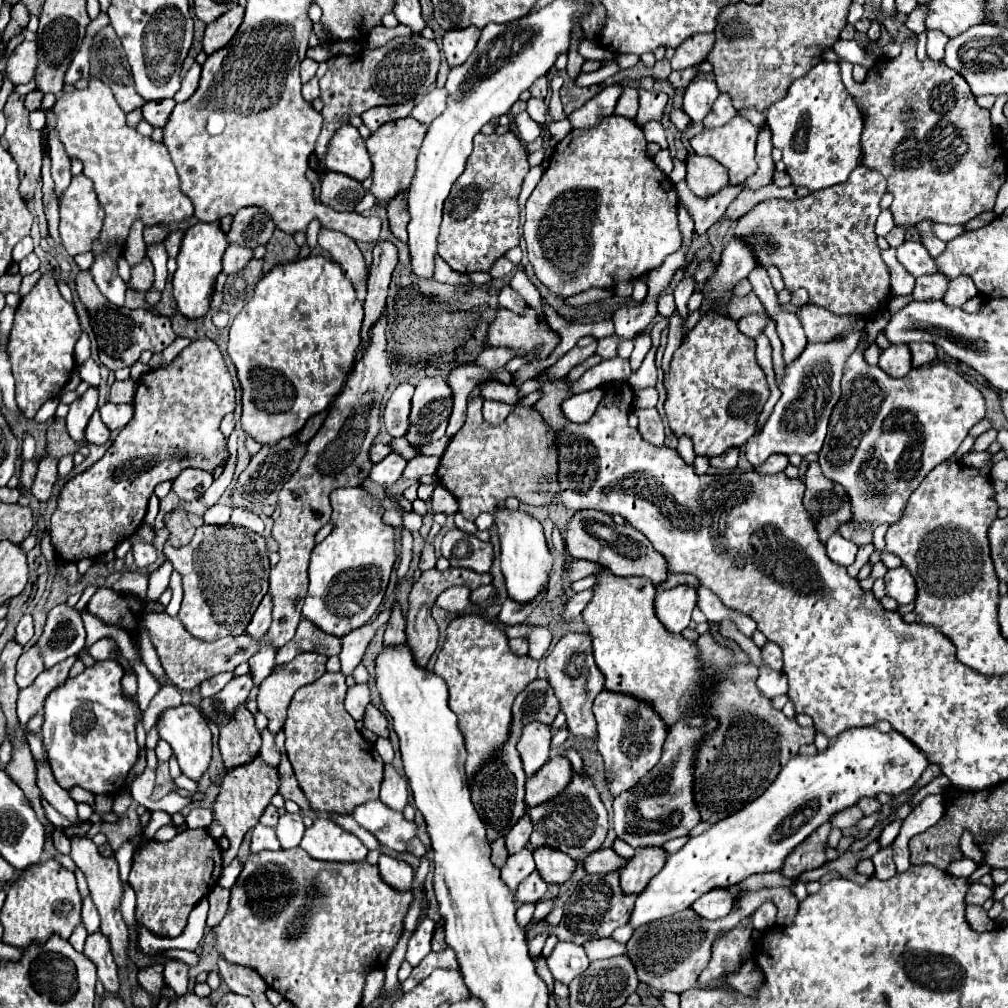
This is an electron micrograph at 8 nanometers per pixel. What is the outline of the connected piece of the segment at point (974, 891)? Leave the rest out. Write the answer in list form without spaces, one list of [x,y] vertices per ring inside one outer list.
[[[974,883],[968,887],[968,897],[964,897],[964,903],[966,905],[982,905],[988,897],[992,897],[992,889],[982,883]]]

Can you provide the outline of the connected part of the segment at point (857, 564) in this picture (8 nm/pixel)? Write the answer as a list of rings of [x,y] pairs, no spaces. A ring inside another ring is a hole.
[[[872,545],[860,547],[860,549],[858,549],[858,557],[856,557],[856,561],[848,567],[848,575],[856,577],[856,575],[858,575],[858,571],[868,563],[868,559],[870,559],[870,555],[872,555],[872,553],[874,553],[874,547],[872,547]]]

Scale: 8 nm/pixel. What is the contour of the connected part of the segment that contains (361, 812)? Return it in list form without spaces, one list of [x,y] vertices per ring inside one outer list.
[[[368,801],[360,805],[352,817],[362,825],[366,831],[370,831],[384,847],[404,853],[406,843],[416,835],[416,821],[404,819],[400,811],[388,809],[382,801]]]

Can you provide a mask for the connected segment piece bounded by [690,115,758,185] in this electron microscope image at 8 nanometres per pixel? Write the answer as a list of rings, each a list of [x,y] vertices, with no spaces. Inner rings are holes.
[[[736,115],[728,125],[718,129],[706,129],[698,133],[690,145],[696,155],[708,155],[716,159],[720,165],[728,169],[728,185],[744,185],[752,173],[756,173],[756,161],[754,161],[754,147],[756,147],[756,135],[758,129],[744,117]]]

